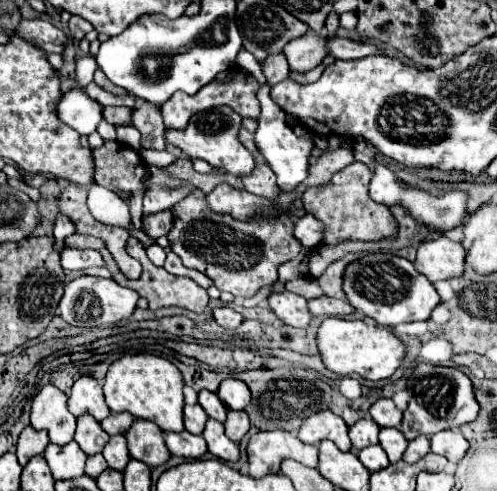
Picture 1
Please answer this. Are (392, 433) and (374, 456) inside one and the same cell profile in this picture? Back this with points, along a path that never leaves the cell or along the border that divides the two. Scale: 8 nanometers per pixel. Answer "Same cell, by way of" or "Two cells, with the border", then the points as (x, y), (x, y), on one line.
Two cells, with the border (378, 445), (381, 445), (383, 447), (383, 450), (387, 453), (390, 464)

